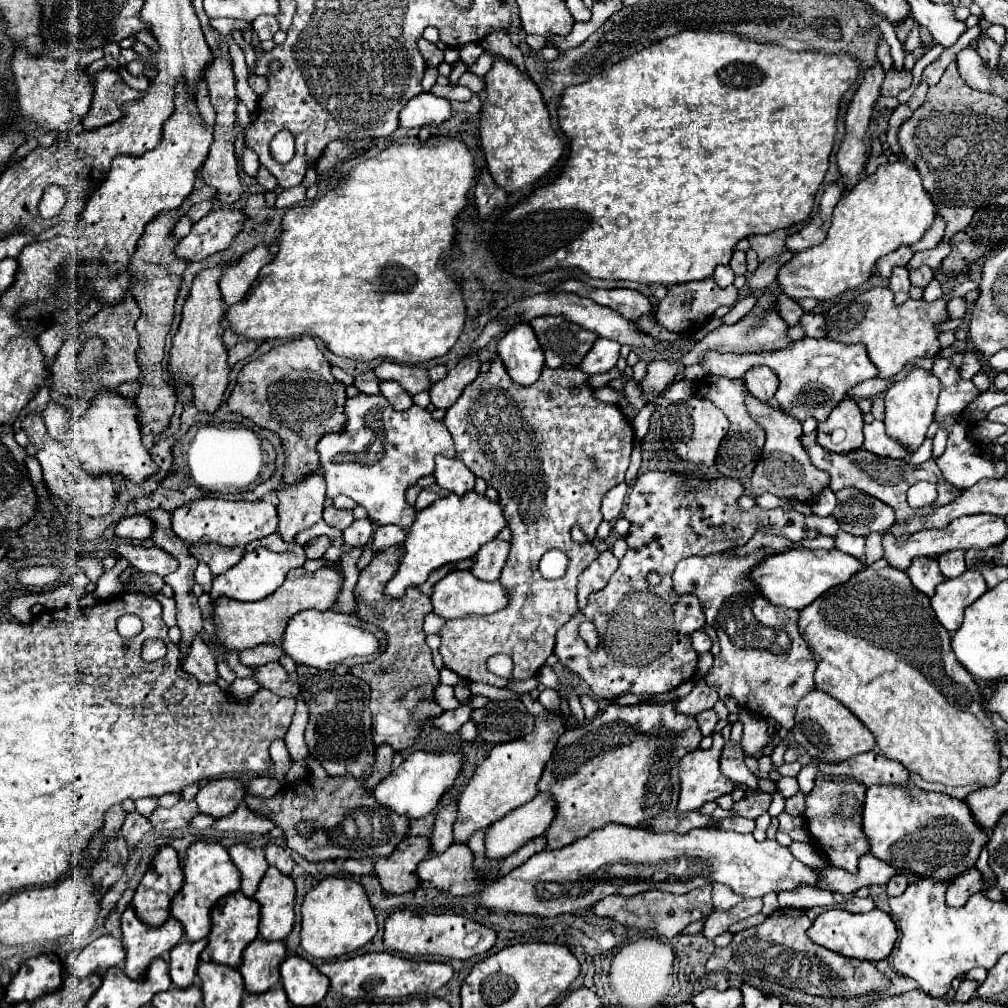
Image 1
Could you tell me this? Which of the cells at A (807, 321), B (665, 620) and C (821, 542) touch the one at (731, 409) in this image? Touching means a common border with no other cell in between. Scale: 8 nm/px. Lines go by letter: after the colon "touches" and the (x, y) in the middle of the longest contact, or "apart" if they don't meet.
A: apart
B: touches (730, 476)
C: apart

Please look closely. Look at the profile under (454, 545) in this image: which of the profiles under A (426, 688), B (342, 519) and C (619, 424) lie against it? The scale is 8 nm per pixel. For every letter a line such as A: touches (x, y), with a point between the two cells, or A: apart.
A: touches (391, 578)
B: apart
C: touches (502, 512)

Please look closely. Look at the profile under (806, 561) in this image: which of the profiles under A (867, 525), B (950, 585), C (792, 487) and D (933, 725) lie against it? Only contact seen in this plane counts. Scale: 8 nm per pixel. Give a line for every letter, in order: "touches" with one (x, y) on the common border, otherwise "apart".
A: apart
B: apart
C: apart
D: touches (831, 588)

